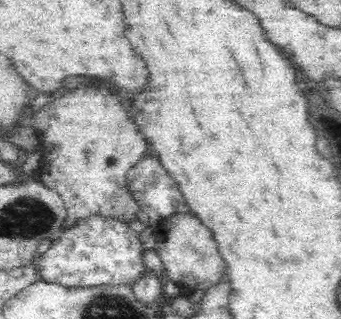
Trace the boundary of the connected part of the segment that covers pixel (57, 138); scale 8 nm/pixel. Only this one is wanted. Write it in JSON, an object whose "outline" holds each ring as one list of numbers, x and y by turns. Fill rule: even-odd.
{"outline":[[74,88,72,92,64,94,58,100,52,100,44,104,34,116,32,112,28,119,29,124,34,124,34,128,40,130,40,138,43,163,35,172,37,180,46,186,55,190,60,198,65,202,67,208,67,218,62,224,64,229,73,227,76,223,84,222,92,216,101,216,102,218,119,220,122,223,129,224,136,218,140,212,139,204,129,193,126,181,126,172,130,171,132,165,138,162,138,159,149,151,146,146,146,140,142,132,138,132,136,124,128,120,126,110,122,108,122,102,118,96,112,96,108,88]]}

